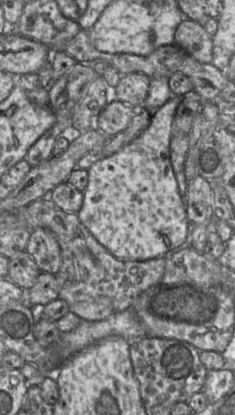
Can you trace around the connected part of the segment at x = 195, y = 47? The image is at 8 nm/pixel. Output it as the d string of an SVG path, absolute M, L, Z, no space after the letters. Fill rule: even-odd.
M185 18L175 32L175 43L201 63L212 63L213 36L197 21Z

